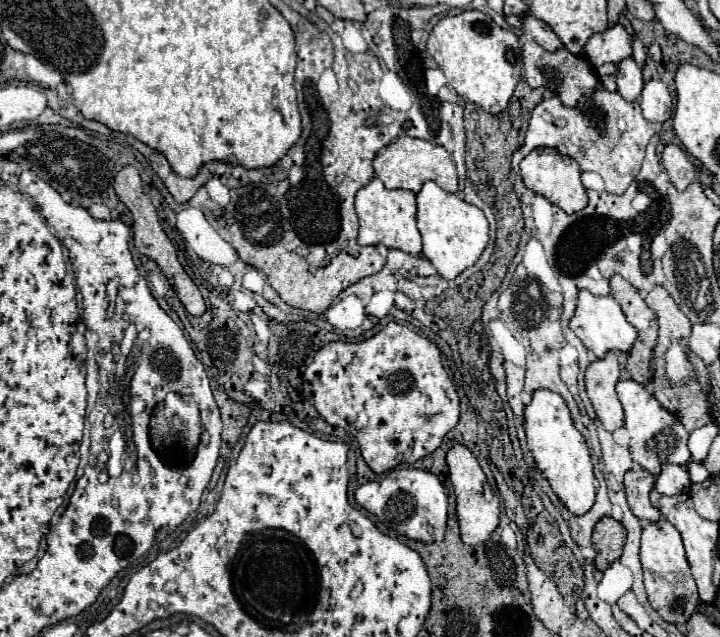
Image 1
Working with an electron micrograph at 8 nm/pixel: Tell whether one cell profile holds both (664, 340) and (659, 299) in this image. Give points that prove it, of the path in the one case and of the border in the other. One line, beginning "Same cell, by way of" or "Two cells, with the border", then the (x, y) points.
Same cell, by way of (665, 320)

